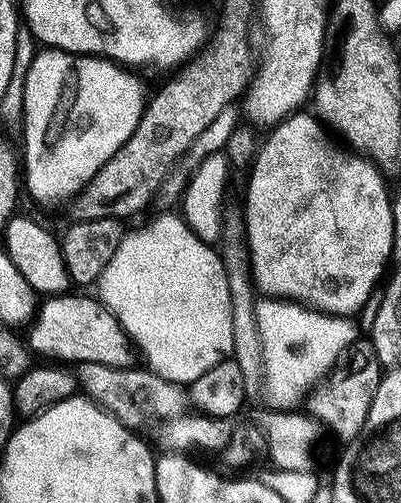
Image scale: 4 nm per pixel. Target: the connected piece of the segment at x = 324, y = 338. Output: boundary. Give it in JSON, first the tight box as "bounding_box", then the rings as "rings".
{"bounding_box":[255,296,360,410],"rings":[[[263,296],[255,300],[255,315],[262,336],[263,367],[266,372],[264,397],[271,401],[269,404],[275,410],[297,410],[298,404],[307,400],[311,390],[360,337],[349,316],[320,313],[313,307],[289,299]]]}

